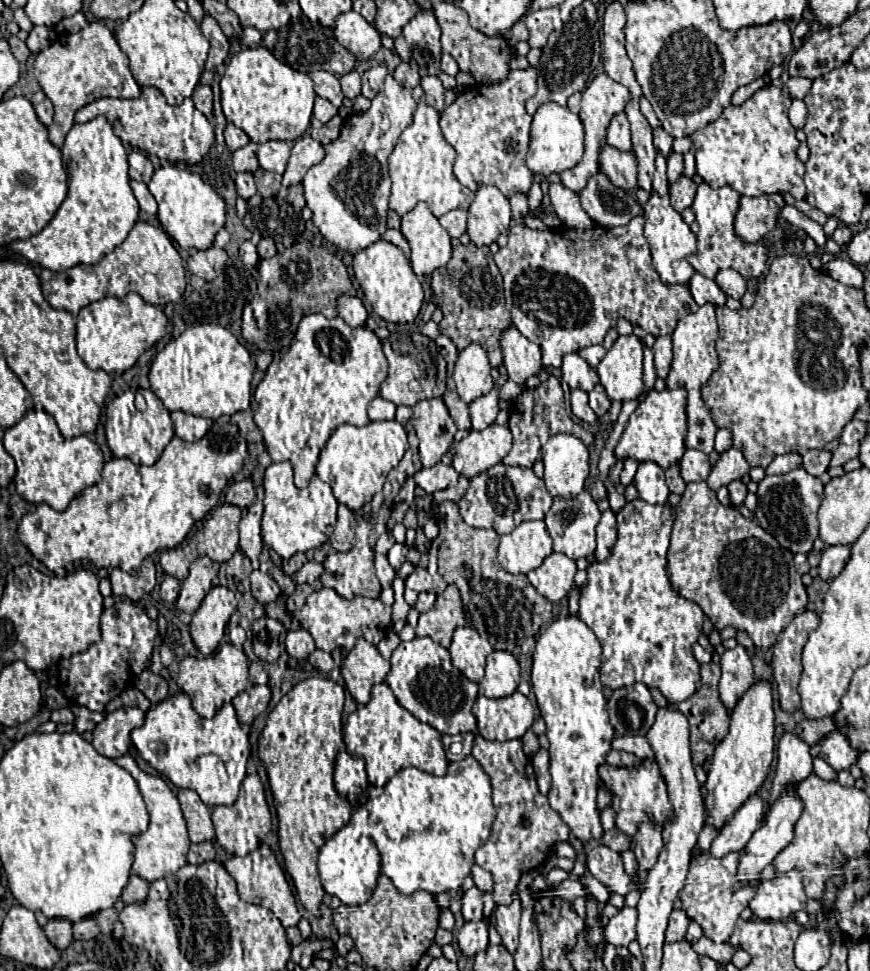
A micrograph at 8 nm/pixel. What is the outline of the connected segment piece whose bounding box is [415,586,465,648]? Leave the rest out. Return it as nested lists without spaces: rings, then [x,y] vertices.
[[[447,586],[447,590],[437,596],[433,608],[419,616],[419,624],[415,632],[417,636],[429,636],[437,644],[449,648],[451,636],[455,628],[459,626],[465,626],[465,612],[463,612],[461,596],[457,588]]]

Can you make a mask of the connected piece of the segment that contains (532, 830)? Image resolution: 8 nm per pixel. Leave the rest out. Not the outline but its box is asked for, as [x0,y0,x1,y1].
[473,734,571,904]

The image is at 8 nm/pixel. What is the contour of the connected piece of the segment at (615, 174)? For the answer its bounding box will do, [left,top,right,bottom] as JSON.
[601,144,637,190]

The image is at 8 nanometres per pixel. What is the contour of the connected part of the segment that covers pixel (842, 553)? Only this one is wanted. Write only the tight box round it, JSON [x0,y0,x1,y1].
[819,546,849,580]

